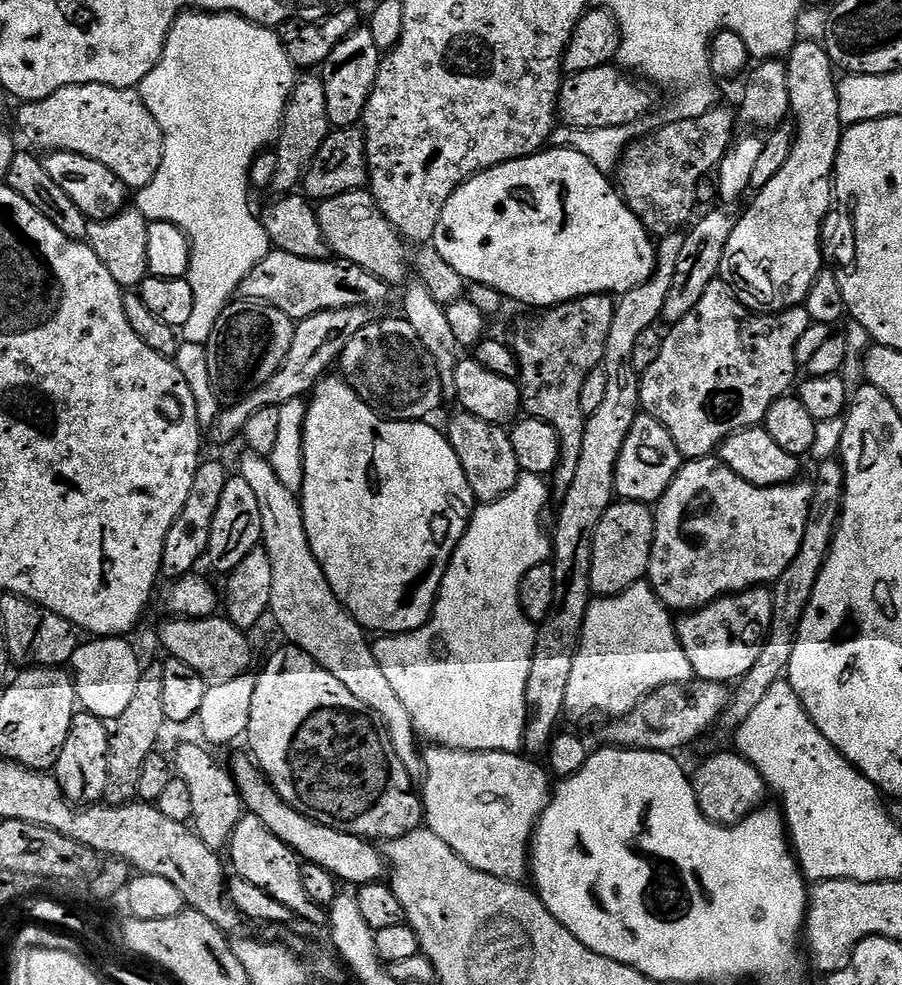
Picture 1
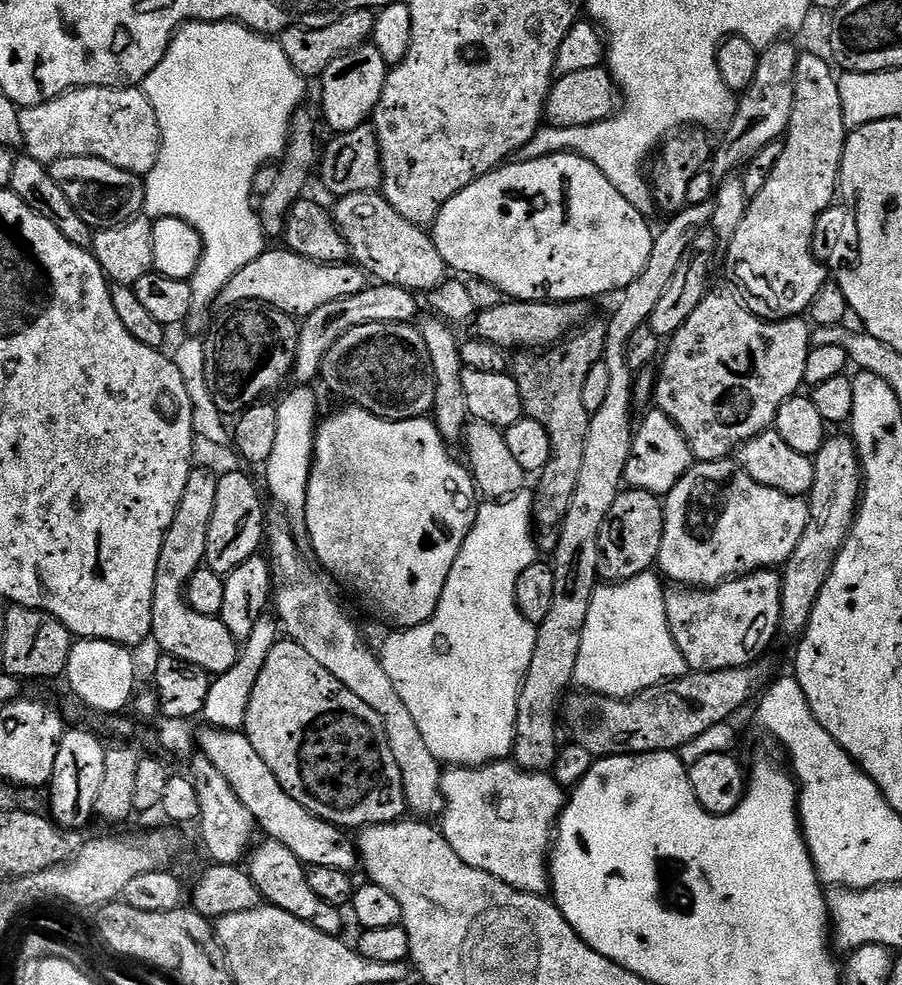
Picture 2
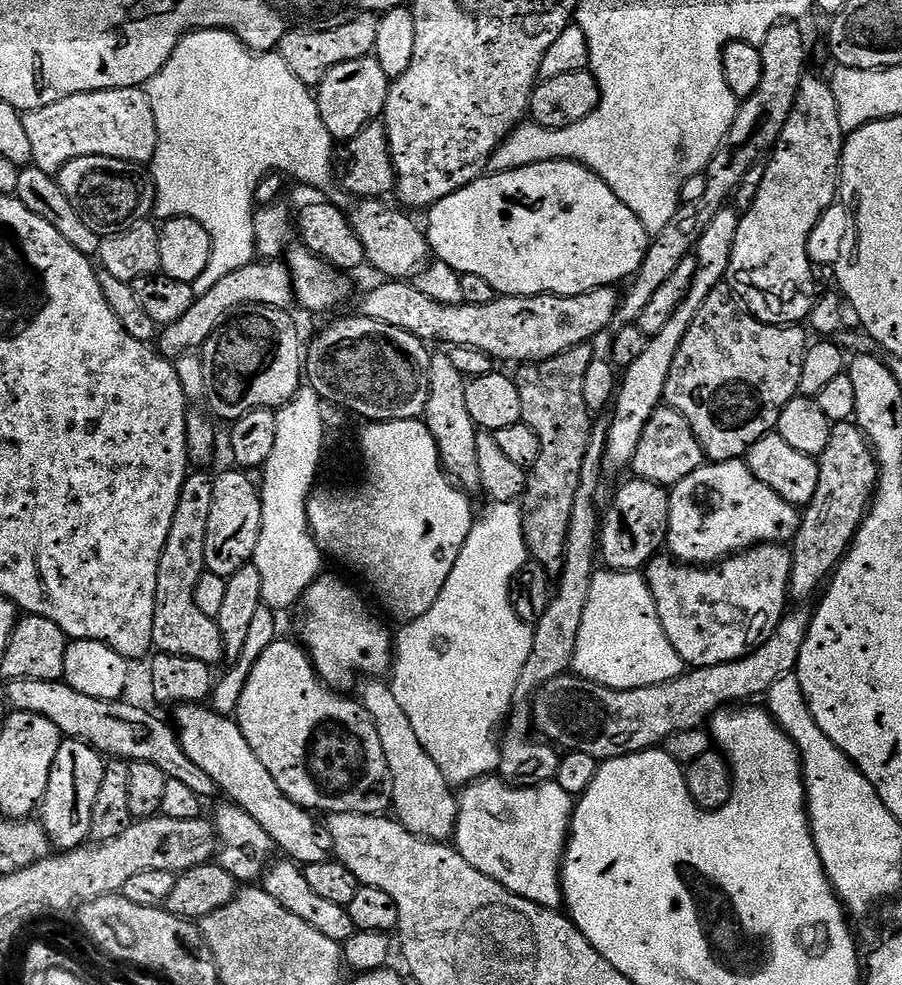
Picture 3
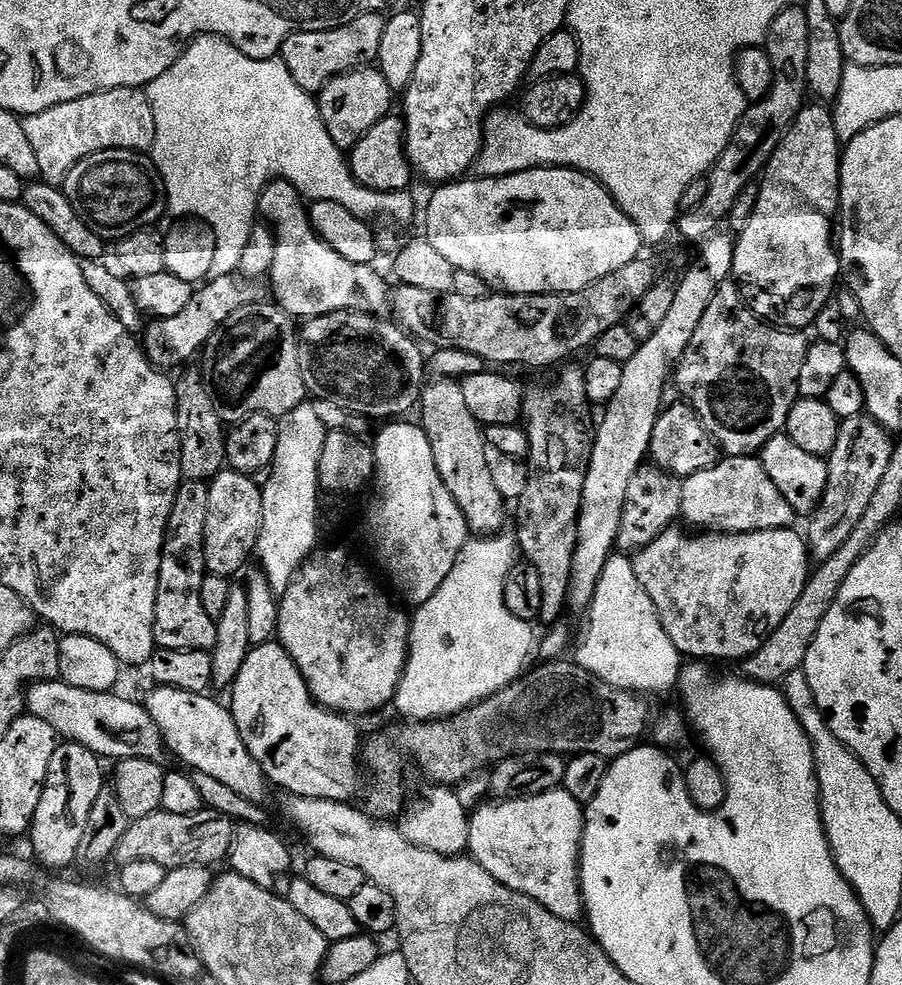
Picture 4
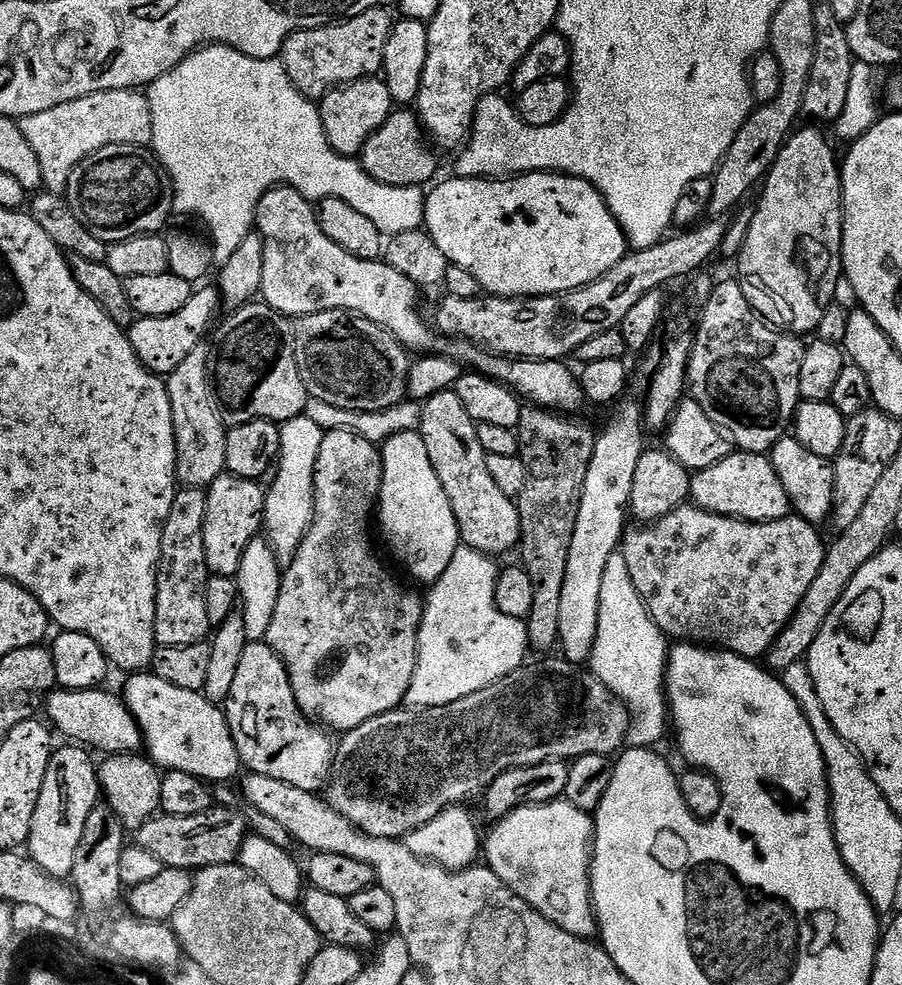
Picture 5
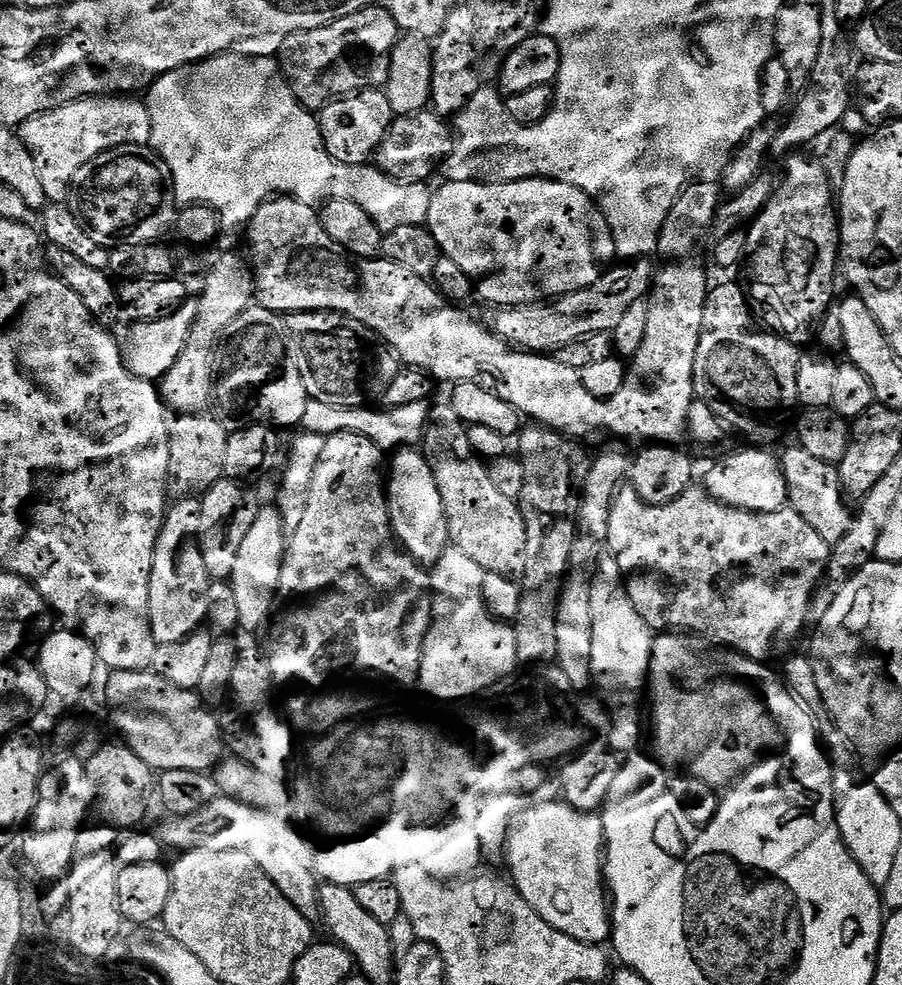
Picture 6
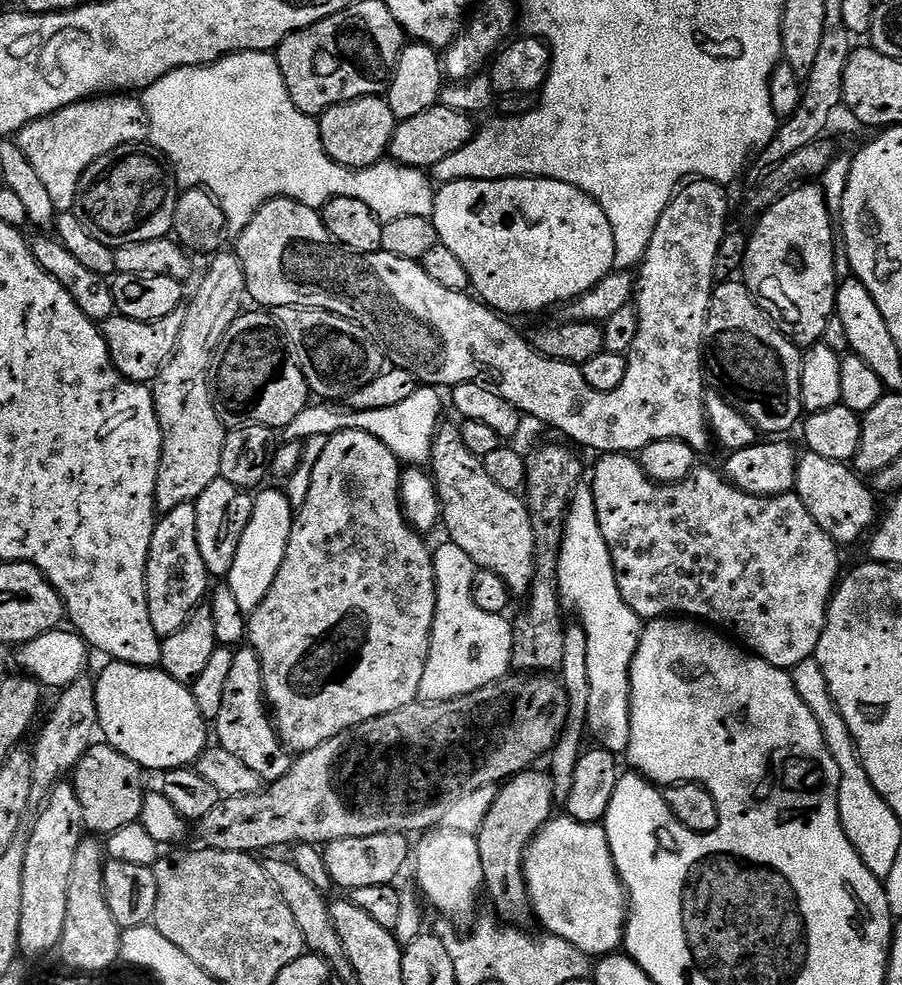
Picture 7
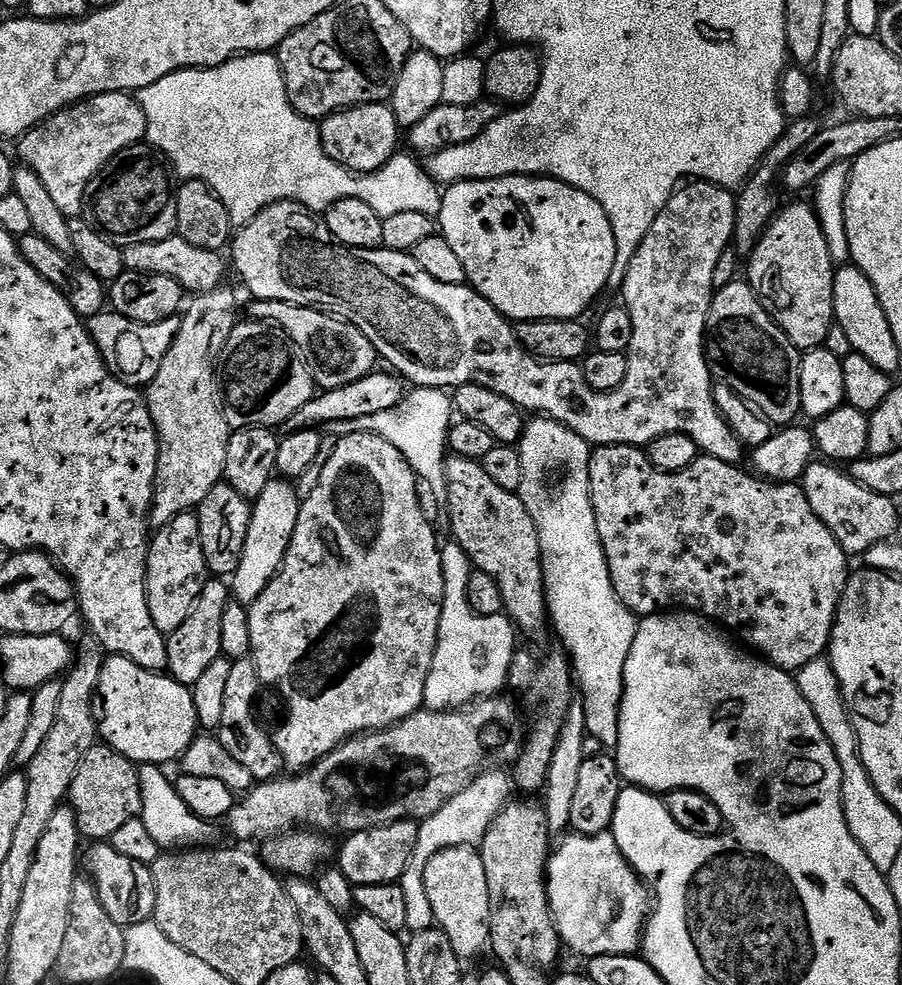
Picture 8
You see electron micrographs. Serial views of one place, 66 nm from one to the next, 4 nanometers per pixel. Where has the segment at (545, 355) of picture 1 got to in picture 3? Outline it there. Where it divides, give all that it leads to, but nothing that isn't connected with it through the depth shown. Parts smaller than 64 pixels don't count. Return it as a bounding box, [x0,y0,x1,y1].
[514,343,594,577]

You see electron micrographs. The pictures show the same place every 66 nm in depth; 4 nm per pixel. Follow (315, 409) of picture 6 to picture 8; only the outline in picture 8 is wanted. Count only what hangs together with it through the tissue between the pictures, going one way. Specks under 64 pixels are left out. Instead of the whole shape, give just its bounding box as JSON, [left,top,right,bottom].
[342,387,454,490]

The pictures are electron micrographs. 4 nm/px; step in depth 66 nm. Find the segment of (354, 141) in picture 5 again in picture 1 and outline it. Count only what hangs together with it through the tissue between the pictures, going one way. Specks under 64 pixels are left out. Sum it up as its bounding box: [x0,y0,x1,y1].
[322,26,382,129]

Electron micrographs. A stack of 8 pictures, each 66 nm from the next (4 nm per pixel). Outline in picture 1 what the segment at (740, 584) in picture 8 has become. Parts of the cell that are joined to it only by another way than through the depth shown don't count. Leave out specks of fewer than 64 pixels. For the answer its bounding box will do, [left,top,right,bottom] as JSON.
[675,587,772,685]

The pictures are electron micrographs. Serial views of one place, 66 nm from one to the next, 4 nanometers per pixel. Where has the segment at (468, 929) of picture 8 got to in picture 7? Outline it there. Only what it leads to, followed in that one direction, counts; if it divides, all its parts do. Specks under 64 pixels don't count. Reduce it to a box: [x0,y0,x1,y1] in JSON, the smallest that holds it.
[414,830,484,920]

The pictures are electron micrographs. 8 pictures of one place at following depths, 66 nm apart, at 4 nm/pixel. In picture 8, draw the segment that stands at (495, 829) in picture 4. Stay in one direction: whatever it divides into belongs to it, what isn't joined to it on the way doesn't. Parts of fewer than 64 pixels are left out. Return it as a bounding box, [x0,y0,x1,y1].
[548,831,650,958]

